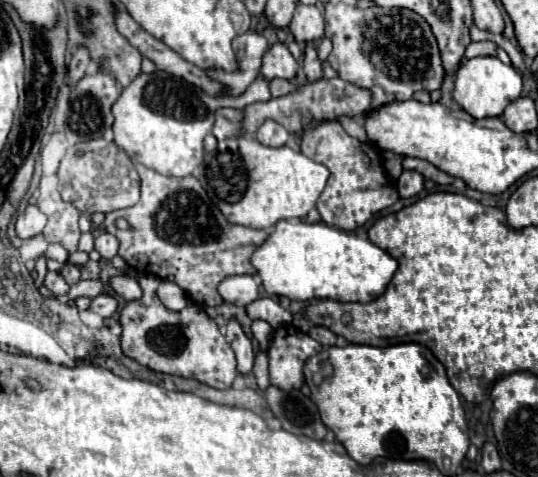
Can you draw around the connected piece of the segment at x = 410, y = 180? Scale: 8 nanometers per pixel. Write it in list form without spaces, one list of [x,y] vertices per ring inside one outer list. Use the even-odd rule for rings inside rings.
[[[404,171],[398,179],[398,193],[402,199],[414,197],[424,189],[424,177],[416,171]]]

